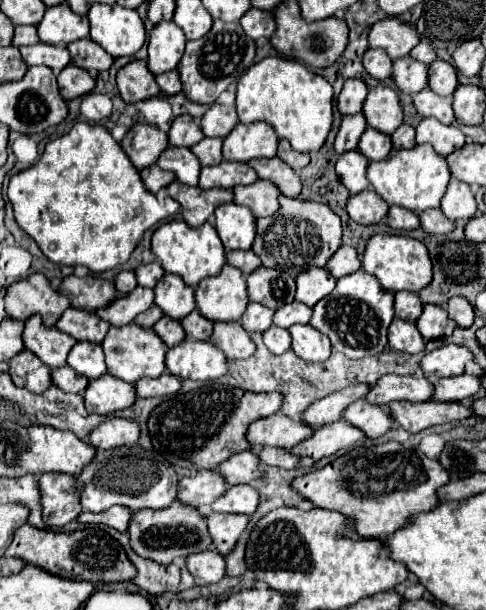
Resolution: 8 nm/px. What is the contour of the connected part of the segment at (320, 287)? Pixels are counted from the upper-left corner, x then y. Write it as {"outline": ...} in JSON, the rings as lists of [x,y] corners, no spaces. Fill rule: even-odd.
{"outline":[[[308,268],[296,278],[296,300],[314,306],[336,288],[336,278],[326,268]]]}

